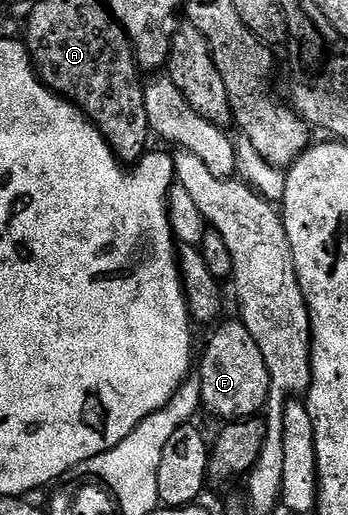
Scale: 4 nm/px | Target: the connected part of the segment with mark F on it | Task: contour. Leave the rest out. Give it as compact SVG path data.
M227 321L217 324L211 330L212 338L209 339L204 354L201 357L199 354L198 357L200 403L203 412L221 417L221 422L224 423L257 416L267 405L270 395L270 371L266 371L266 359L262 359L258 343L254 343L243 321Z

